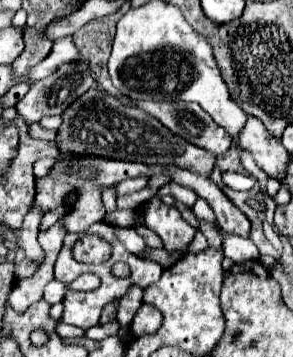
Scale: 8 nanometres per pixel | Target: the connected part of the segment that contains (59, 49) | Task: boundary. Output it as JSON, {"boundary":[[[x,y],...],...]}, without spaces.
{"boundary":[[[65,36],[53,42],[53,48],[49,52],[49,56],[35,68],[31,68],[31,74],[27,74],[27,78],[31,78],[31,82],[43,80],[47,76],[51,76],[61,64],[71,64],[77,62],[81,58],[79,48],[75,46],[73,36]]]}

